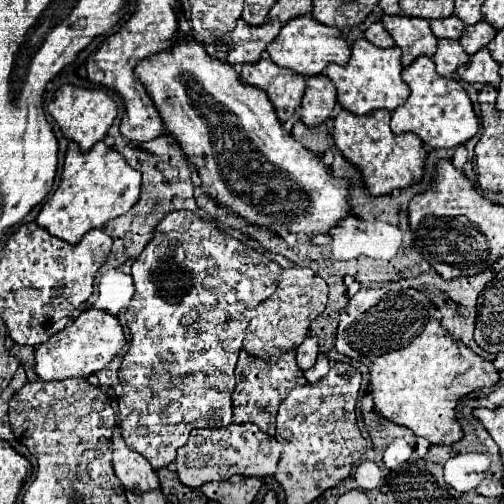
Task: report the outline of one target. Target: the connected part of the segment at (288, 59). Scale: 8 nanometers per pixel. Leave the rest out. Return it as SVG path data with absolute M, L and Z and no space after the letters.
M298 16L292 18L288 24L282 26L280 34L276 36L274 42L268 44L268 54L270 58L282 66L282 68L290 68L302 76L316 76L322 74L324 68L330 62L336 62L340 66L344 66L350 60L350 46L348 42L342 38L342 32L338 28L330 28L322 22L318 22L312 16Z

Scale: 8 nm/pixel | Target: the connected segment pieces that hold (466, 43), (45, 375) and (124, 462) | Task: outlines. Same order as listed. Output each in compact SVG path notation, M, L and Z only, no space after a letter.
M478 22L478 24L472 24L472 26L466 26L462 38L460 38L460 44L462 48L466 50L466 54L476 54L478 50L482 50L484 46L488 46L488 42L496 36L496 30L488 24L488 22Z
M88 308L80 312L80 316L66 326L62 332L48 338L48 342L38 344L34 348L34 370L42 380L66 380L66 378L88 378L90 374L102 370L126 344L124 330L116 316L98 310Z
M118 424L112 434L112 464L124 488L134 492L150 492L160 488L154 468L146 462L144 456L126 446L122 434L118 432Z

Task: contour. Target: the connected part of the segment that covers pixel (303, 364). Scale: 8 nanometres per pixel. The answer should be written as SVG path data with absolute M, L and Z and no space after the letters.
M314 334L306 336L306 340L296 348L296 352L298 352L298 356L296 356L298 366L302 370L312 368L314 362L316 362L316 356L318 356L318 338Z

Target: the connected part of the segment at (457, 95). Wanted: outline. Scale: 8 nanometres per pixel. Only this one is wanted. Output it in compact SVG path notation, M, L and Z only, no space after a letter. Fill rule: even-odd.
M428 56L416 58L402 70L402 78L410 86L406 104L392 112L392 132L414 132L432 148L454 148L468 142L478 132L478 118L466 90L452 78L442 78L434 70L434 62Z

